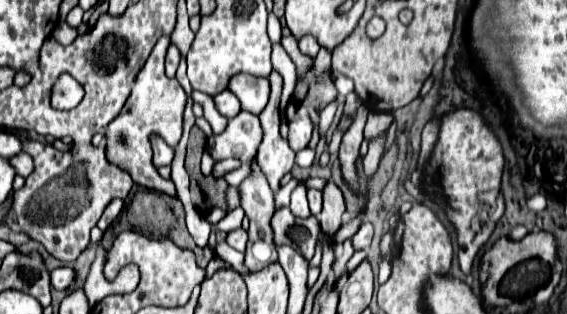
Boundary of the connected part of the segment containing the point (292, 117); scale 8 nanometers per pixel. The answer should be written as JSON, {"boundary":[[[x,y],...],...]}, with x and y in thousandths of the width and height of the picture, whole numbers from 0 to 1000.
{"boundary":[[[554,223],[533,236],[522,261],[522,287],[515,299],[511,331],[504,338],[504,382],[511,401],[511,471],[519,484],[543,465],[554,414],[554,389],[547,376],[550,350],[568,350],[575,331],[596,318],[596,287],[582,229],[557,242]]]}

